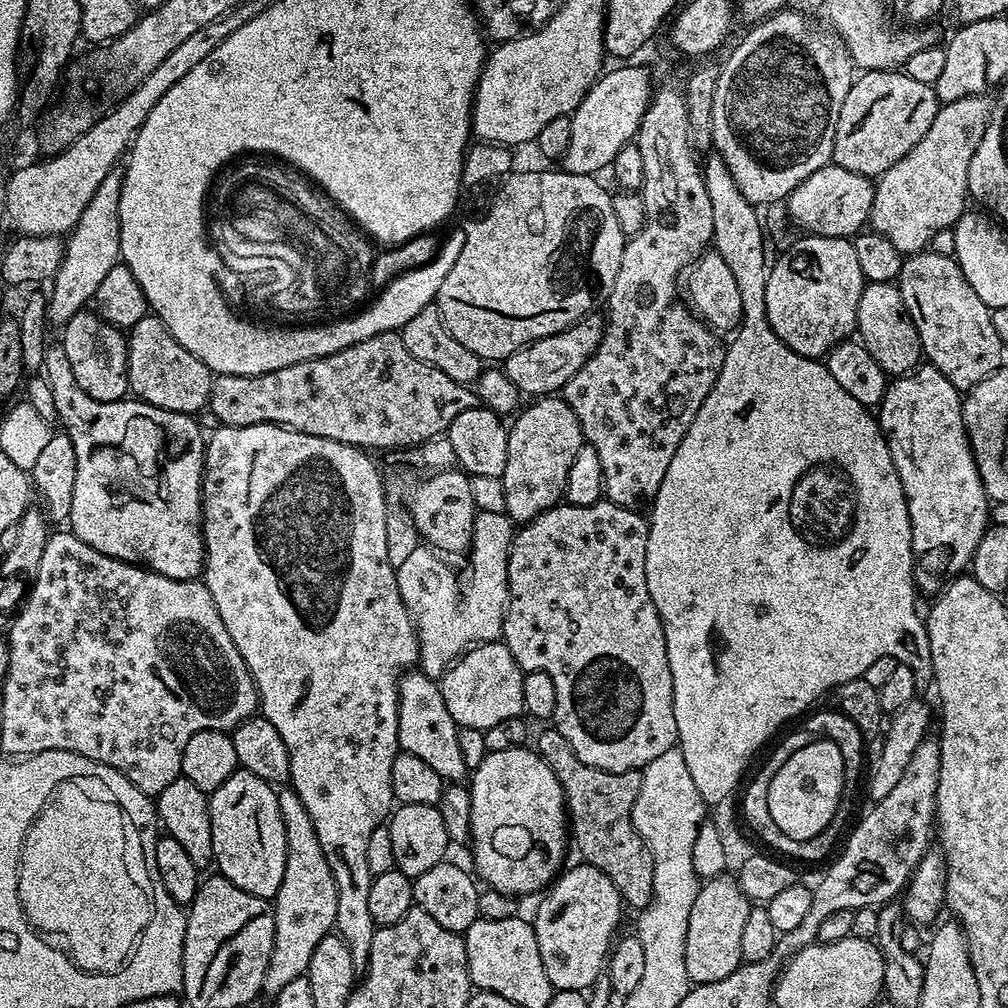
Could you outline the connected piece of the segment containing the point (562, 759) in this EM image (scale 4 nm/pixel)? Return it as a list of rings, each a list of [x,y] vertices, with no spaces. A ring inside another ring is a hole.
[[[544,726],[536,736],[534,750],[544,761],[550,770],[558,778],[558,782],[564,791],[564,802],[568,819],[570,821],[570,836],[574,841],[574,848],[580,851],[579,859],[585,864],[594,866],[614,882],[621,901],[635,910],[643,910],[648,907],[654,894],[654,858],[648,849],[648,841],[643,840],[632,821],[634,802],[638,798],[638,790],[642,790],[642,775],[635,772],[607,772],[598,770],[594,766],[586,766],[574,754],[574,750],[562,738],[562,734],[555,726]]]

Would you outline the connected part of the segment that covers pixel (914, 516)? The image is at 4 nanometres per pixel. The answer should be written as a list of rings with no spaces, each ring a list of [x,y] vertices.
[[[927,362],[921,363],[913,372],[897,376],[889,383],[878,405],[878,419],[888,437],[890,458],[894,458],[898,478],[902,478],[902,490],[910,510],[912,577],[921,593],[939,594],[971,565],[974,550],[978,550],[978,542],[982,542],[982,534],[990,523],[990,501],[978,474],[968,431],[964,429],[961,389],[955,388],[942,370]]]

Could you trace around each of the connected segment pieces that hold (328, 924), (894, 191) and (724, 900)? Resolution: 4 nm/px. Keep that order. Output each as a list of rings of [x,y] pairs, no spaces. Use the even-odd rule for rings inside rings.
[[[284,786],[278,792],[278,806],[286,830],[286,870],[282,874],[282,886],[278,886],[274,897],[274,950],[264,979],[264,992],[272,998],[282,990],[282,986],[307,973],[310,954],[314,954],[318,942],[335,929],[338,914],[334,874],[330,874],[326,854],[322,854],[322,846],[318,846],[318,834],[314,834],[314,822],[310,822],[310,814],[306,814],[302,798],[298,798],[291,786]]]
[[[987,95],[971,96],[941,104],[934,122],[930,122],[930,130],[926,130],[926,138],[875,181],[871,231],[890,238],[900,252],[925,251],[938,230],[952,228],[962,219],[966,211],[964,203],[970,200],[970,158],[974,158],[974,150],[978,150],[978,142],[982,142],[992,117],[993,101],[988,99]]]
[[[728,874],[715,876],[713,880],[705,880],[698,890],[698,898],[694,898],[694,906],[690,906],[690,926],[686,930],[686,974],[693,985],[706,982],[722,982],[722,978],[730,978],[734,970],[742,963],[742,926],[748,917],[750,901],[740,886],[739,879],[728,877]]]

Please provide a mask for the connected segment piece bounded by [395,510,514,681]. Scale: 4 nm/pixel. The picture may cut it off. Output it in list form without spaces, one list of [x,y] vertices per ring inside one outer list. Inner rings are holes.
[[[477,511],[468,556],[468,563],[472,568],[472,584],[464,588],[464,600],[460,600],[460,592],[456,592],[456,584],[452,584],[454,577],[444,572],[445,561],[439,557],[434,558],[435,553],[431,547],[410,549],[395,565],[398,594],[402,596],[402,602],[416,627],[416,641],[420,643],[418,668],[431,680],[439,681],[448,665],[463,656],[469,648],[478,644],[491,644],[501,639],[504,631],[504,611],[508,605],[508,559],[513,535],[514,522],[503,511]]]

